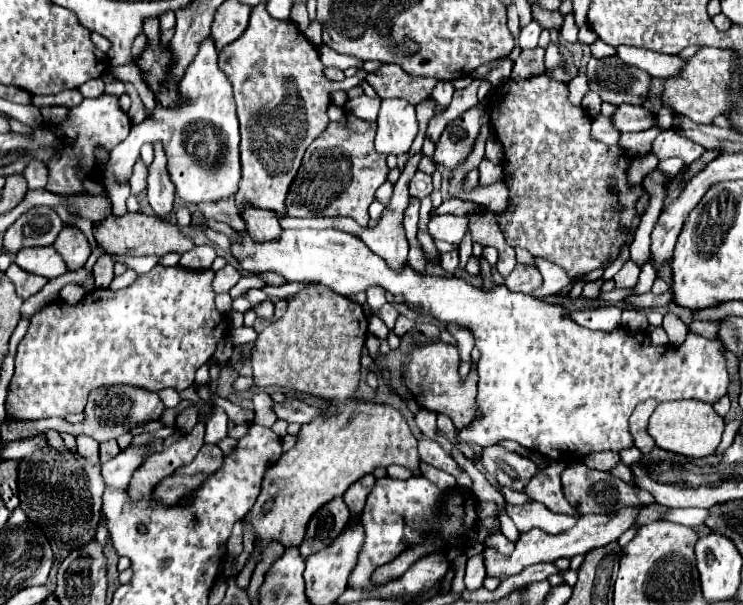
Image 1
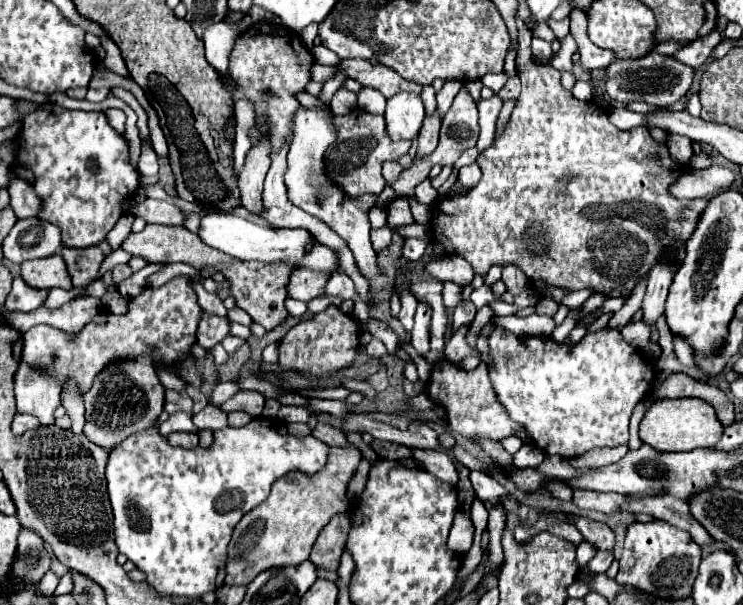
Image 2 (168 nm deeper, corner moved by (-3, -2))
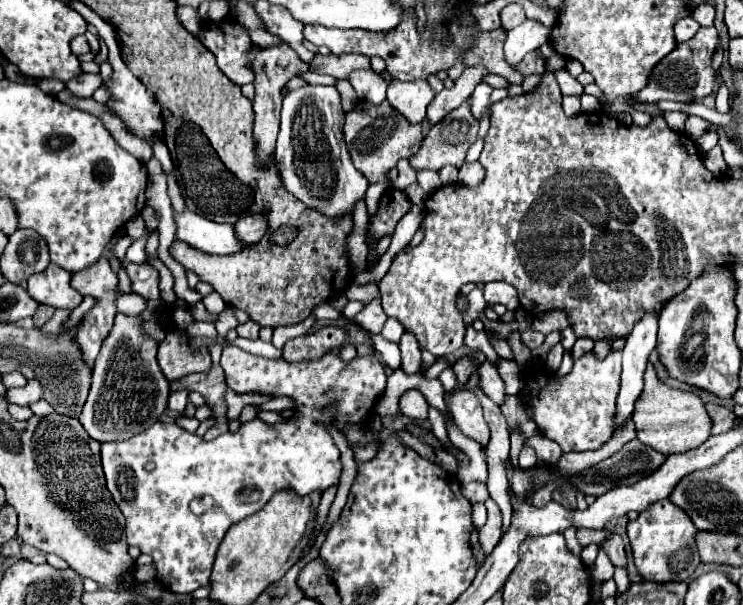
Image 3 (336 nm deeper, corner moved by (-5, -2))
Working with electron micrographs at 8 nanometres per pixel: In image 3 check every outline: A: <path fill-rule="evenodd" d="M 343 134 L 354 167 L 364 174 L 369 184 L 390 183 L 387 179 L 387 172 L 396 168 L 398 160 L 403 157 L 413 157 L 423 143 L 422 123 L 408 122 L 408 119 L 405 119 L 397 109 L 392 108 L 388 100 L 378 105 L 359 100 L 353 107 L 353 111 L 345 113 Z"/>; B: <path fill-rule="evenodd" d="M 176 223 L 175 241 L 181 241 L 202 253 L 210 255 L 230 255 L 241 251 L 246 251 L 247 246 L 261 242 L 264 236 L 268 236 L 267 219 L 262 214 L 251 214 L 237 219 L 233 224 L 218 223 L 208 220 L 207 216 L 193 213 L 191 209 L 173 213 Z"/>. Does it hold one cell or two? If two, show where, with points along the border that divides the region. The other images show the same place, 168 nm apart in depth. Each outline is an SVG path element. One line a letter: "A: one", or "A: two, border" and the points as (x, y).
A: one
B: two, border (233, 224), (234, 234), (246, 246)

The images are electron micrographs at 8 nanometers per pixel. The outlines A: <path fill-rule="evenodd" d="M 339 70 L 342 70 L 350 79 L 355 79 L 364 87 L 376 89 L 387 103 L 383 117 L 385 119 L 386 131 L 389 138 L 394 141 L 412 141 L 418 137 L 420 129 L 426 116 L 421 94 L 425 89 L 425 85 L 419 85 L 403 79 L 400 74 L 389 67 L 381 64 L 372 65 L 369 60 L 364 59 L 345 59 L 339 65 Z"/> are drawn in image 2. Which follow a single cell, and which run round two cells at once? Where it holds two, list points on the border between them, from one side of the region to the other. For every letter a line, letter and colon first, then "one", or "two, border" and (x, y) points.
A: two, border (420, 95), (416, 92), (400, 91), (386, 99)

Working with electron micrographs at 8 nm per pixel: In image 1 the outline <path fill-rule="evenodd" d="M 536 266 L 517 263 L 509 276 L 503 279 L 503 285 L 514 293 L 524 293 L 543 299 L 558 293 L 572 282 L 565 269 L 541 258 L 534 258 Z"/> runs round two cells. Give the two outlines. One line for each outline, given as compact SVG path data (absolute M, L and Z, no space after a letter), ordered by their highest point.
M534 258L534 263L539 268L543 281L537 289L534 289L528 295L536 299L543 299L543 297L558 293L572 282L565 269L559 267L559 265L541 258Z
M517 263L509 276L503 279L503 285L514 293L529 294L542 284L542 276L537 266L523 265Z

